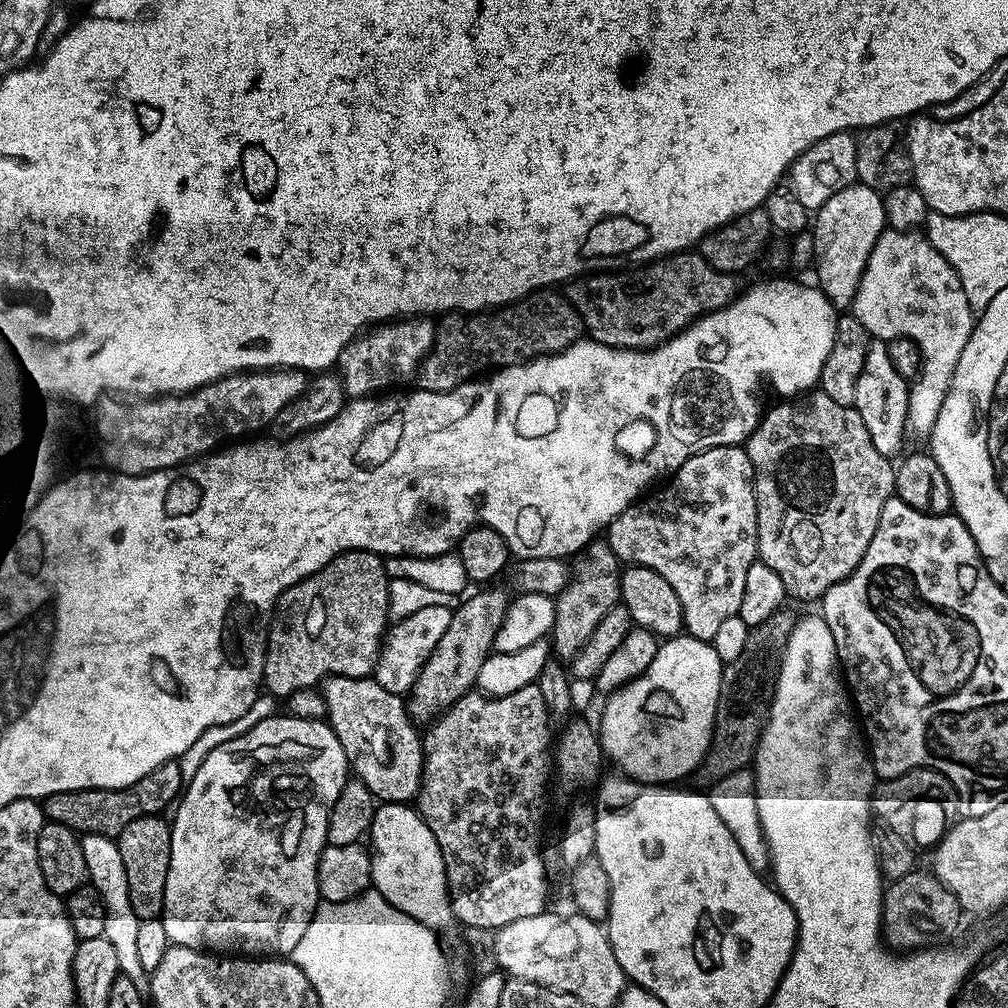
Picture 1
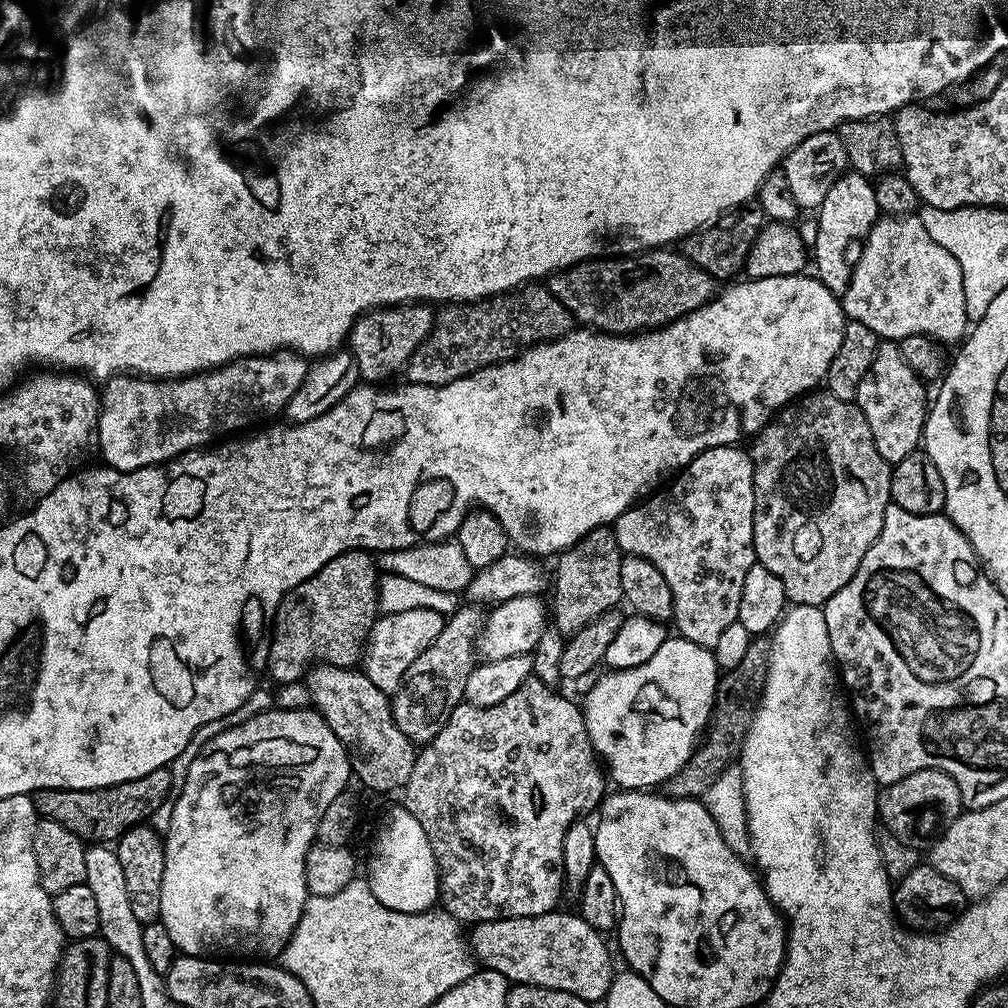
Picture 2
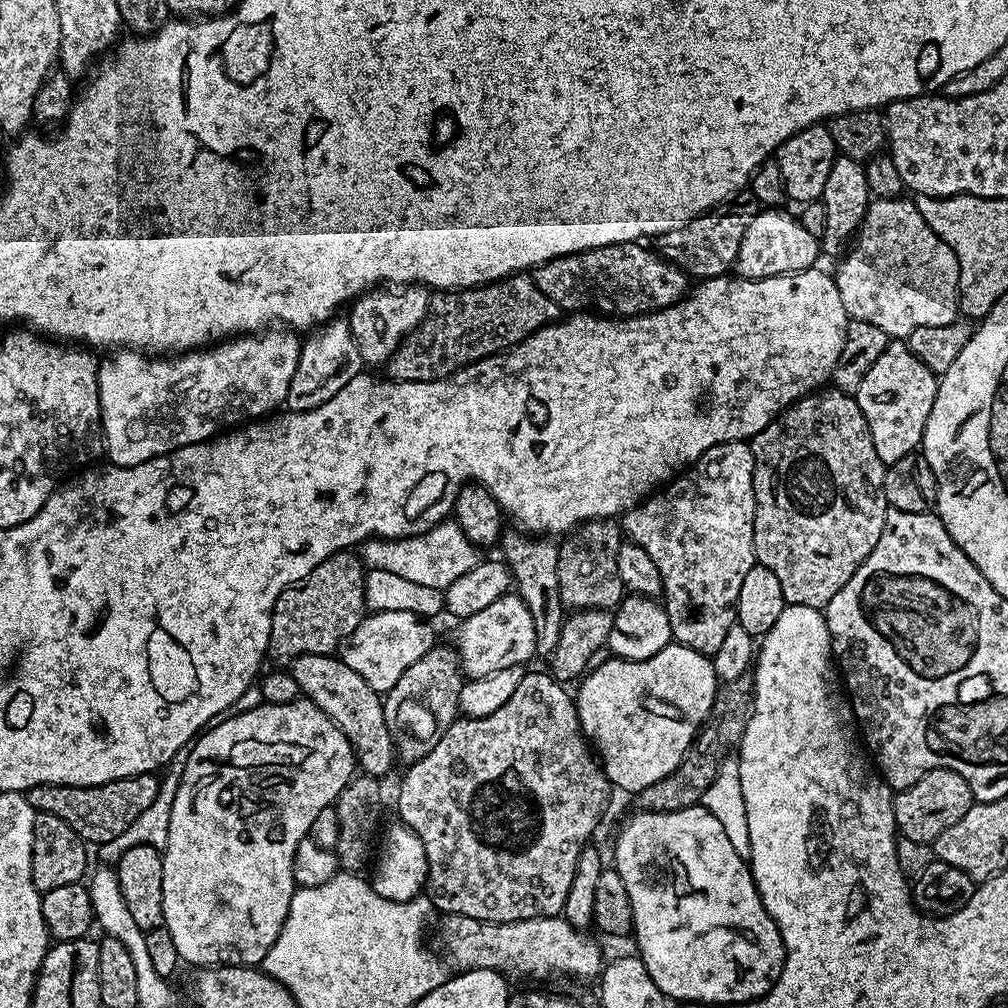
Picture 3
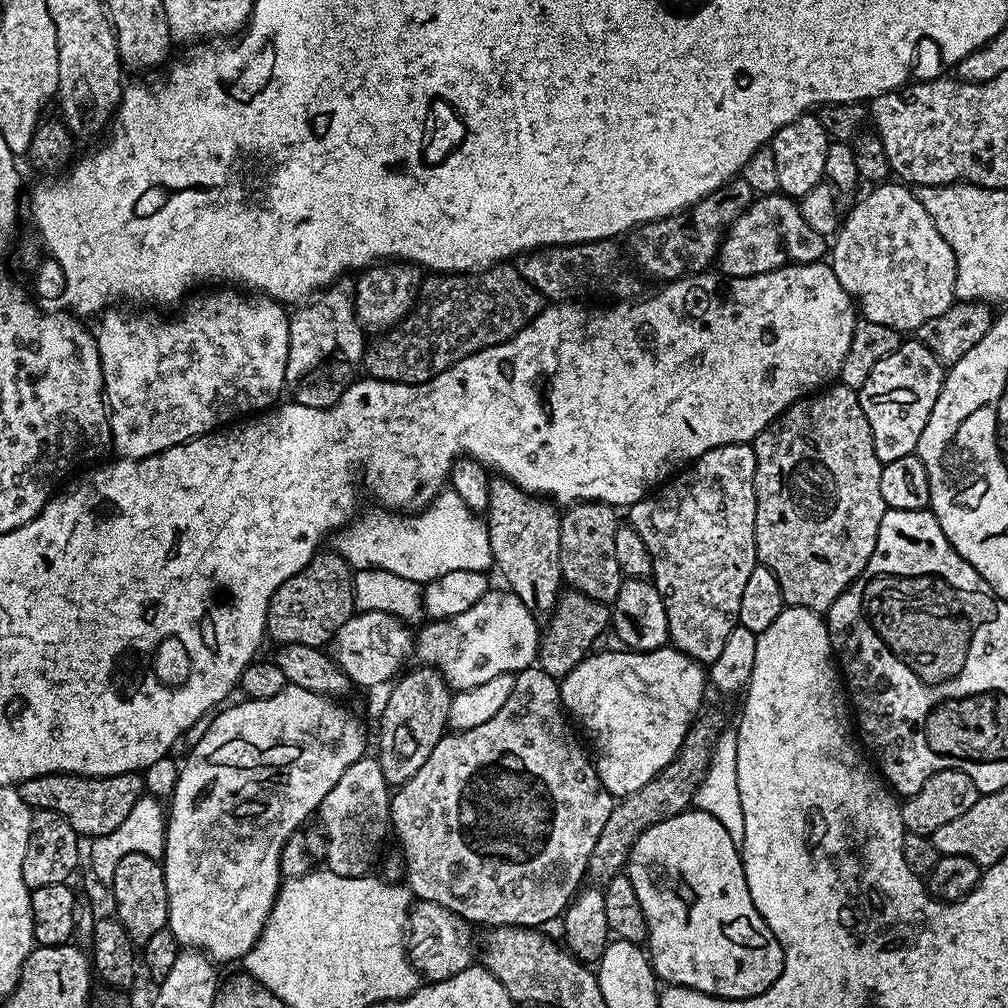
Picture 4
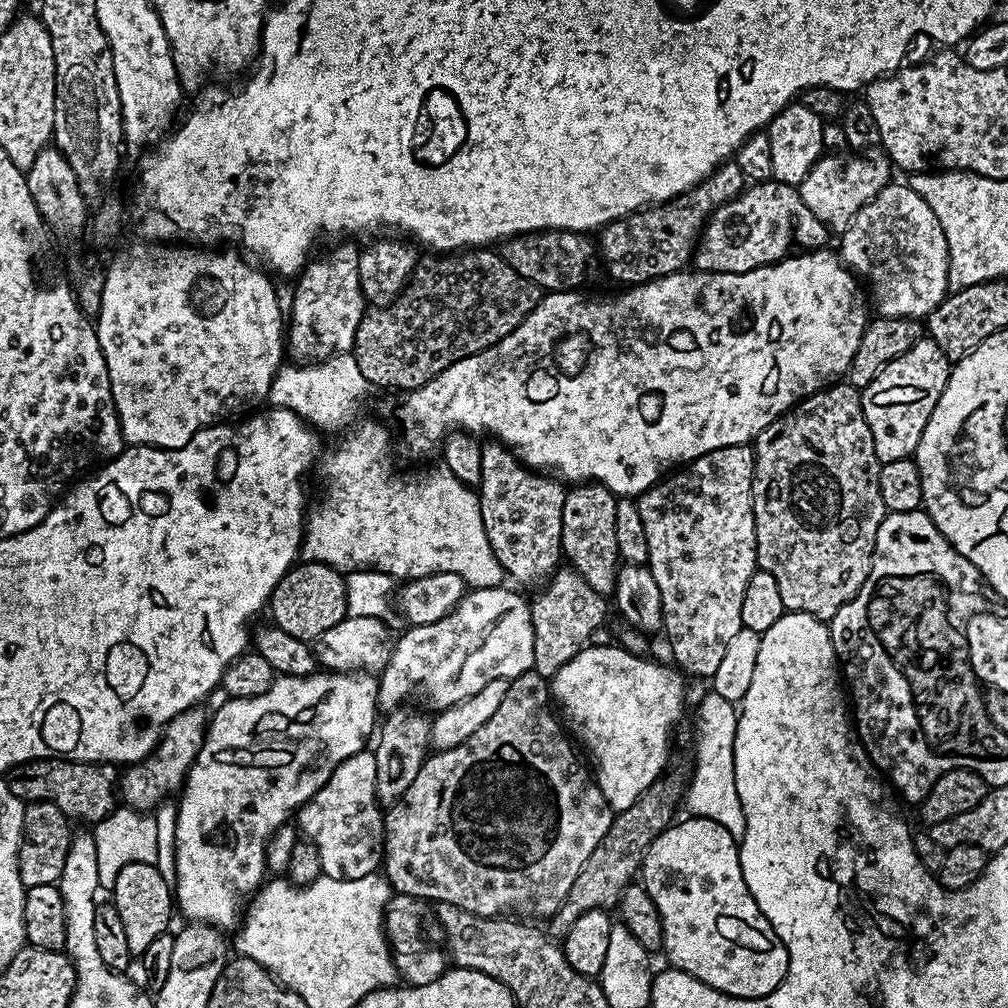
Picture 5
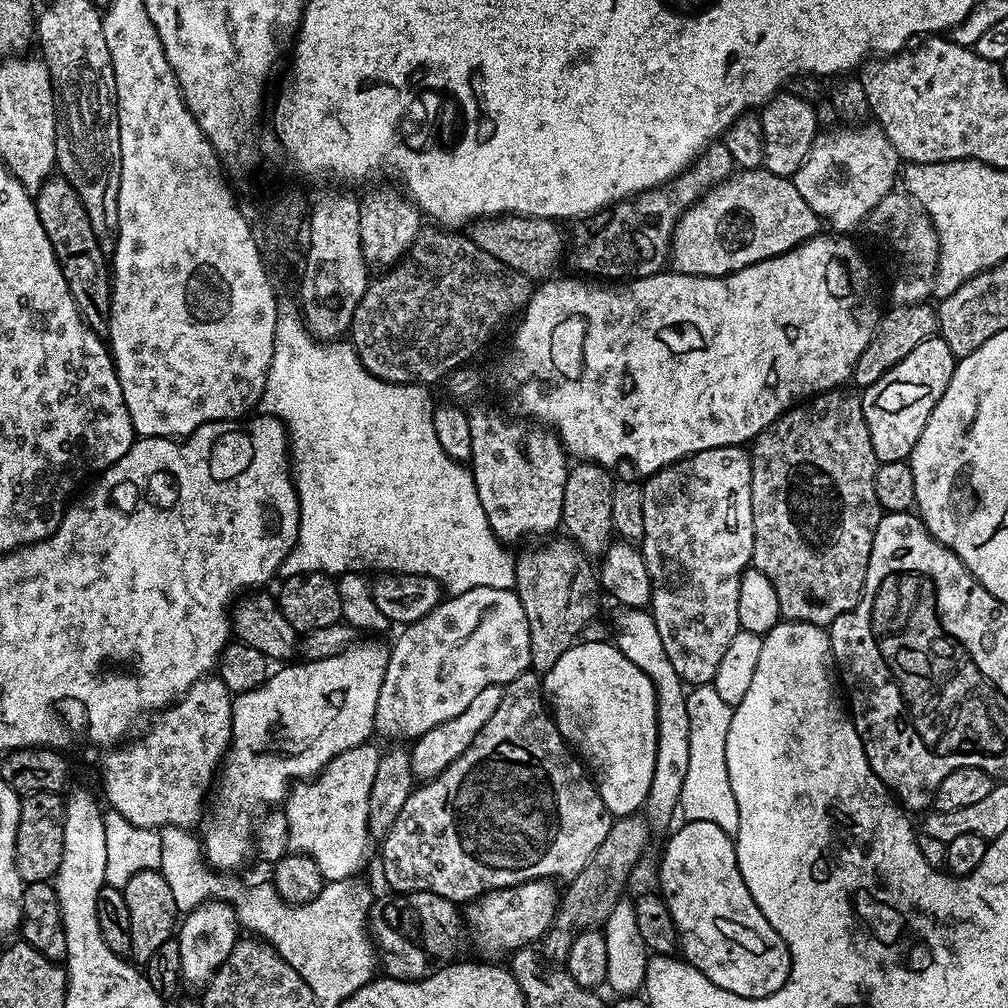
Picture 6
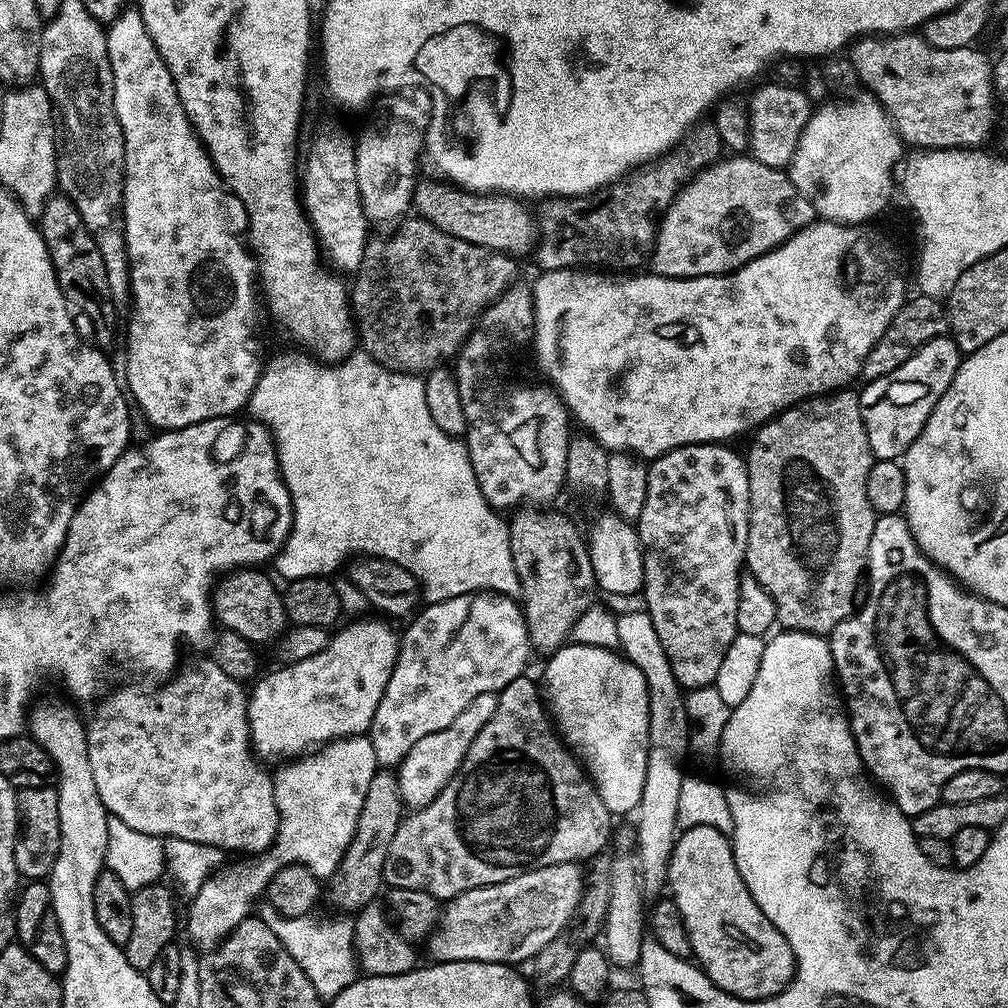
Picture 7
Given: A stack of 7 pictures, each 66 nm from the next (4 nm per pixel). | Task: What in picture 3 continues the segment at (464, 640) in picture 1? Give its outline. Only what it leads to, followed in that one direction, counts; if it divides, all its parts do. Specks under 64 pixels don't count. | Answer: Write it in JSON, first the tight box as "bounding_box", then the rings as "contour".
{"bounding_box":[383,646,465,765],"contour":[[[434,646],[383,697],[386,726],[396,747],[396,755],[405,765],[421,760],[446,734],[446,730],[457,719],[460,703],[458,694],[462,690],[465,677],[460,670],[460,657],[455,647]]]}

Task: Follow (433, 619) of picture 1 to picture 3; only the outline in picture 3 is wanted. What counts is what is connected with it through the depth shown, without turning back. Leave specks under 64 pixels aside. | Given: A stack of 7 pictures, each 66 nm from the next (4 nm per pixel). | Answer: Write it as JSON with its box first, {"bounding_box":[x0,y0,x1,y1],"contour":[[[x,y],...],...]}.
{"bounding_box":[342,610,434,694],"contour":[[[386,610],[365,615],[343,645],[342,659],[350,670],[366,678],[375,692],[387,694],[398,683],[398,678],[434,647],[432,628],[428,624],[431,623],[410,610]]]}

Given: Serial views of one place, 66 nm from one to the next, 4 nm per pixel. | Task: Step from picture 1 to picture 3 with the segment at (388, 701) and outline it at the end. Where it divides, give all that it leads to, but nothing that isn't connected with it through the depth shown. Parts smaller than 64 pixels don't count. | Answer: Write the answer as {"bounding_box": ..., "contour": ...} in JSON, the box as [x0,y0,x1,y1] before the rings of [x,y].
{"bounding_box":[290,654,398,778],"contour":[[[302,654],[291,657],[290,664],[294,682],[298,682],[300,696],[317,704],[338,725],[342,734],[346,734],[359,771],[365,776],[384,778],[391,770],[392,763],[397,763],[398,757],[390,738],[390,730],[386,726],[381,693],[375,692],[366,678],[350,670],[350,666],[346,666],[346,662],[335,655]]]}

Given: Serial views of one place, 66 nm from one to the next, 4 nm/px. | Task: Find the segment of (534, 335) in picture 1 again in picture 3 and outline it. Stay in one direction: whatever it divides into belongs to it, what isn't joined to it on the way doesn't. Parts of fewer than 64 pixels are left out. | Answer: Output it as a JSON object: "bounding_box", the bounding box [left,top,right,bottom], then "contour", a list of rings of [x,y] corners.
{"bounding_box":[387,274,562,382],"contour":[[[528,274],[507,276],[494,284],[480,284],[476,288],[437,291],[428,301],[426,318],[388,360],[387,375],[394,380],[410,382],[440,380],[466,364],[507,352],[539,328],[559,321],[561,316],[562,309],[534,286]]]}

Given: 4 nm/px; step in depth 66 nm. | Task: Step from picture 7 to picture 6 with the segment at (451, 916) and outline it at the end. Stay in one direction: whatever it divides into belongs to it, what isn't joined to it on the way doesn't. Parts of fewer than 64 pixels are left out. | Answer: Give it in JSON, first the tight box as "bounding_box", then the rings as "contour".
{"bounding_box":[466,879,558,956],"contour":[[[551,879],[527,880],[509,888],[499,888],[479,896],[466,908],[466,928],[471,943],[480,952],[496,956],[499,952],[511,954],[535,945],[544,939],[554,922],[558,907],[558,888]]]}

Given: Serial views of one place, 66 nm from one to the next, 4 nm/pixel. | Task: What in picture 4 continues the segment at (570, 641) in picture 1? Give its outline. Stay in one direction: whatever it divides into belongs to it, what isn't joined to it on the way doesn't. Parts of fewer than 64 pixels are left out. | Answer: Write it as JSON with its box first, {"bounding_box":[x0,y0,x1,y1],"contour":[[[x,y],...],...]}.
{"bounding_box":[560,502,622,605],"contour":[[[581,502],[563,509],[560,518],[560,574],[563,583],[573,592],[580,592],[586,598],[600,604],[611,605],[618,594],[622,573],[618,557],[614,554],[614,534],[618,527],[617,509],[611,504]]]}

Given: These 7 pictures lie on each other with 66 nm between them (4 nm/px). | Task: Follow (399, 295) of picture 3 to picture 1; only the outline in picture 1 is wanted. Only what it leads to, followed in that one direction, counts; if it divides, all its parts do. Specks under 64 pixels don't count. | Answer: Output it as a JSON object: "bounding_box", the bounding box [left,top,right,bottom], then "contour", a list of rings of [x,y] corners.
{"bounding_box":[338,318,437,398],"contour":[[[401,318],[361,332],[345,346],[338,361],[338,379],[345,397],[372,398],[411,381],[419,372],[420,364],[432,352],[436,326],[437,321],[432,318]]]}

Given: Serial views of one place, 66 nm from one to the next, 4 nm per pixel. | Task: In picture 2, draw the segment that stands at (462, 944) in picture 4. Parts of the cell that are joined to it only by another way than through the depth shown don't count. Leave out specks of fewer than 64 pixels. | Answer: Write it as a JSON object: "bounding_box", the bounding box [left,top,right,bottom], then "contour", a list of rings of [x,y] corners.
{"bounding_box":[470,911,614,1002],"contour":[[[560,911],[471,925],[470,951],[484,968],[494,969],[513,985],[556,988],[589,1002],[603,1001],[614,977],[607,939],[575,911]]]}

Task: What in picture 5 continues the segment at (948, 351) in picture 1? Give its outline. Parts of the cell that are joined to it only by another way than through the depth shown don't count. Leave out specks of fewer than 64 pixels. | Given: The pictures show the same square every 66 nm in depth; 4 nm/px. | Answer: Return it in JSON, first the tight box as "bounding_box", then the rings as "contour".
{"bounding_box":[838,182,949,321],"contour":[[[889,182],[877,196],[866,202],[866,206],[862,206],[862,210],[858,210],[858,214],[854,214],[850,226],[839,233],[838,240],[840,259],[849,272],[866,281],[871,303],[874,308],[876,303],[875,311],[879,315],[923,321],[949,295],[948,247],[946,234],[942,234],[942,222],[938,222],[934,210],[926,206],[926,198],[918,195],[911,183]]]}

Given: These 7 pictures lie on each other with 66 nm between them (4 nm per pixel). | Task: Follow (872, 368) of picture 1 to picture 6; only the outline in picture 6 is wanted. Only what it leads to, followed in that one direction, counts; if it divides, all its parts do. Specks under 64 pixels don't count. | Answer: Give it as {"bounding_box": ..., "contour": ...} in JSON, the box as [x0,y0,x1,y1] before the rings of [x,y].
{"bounding_box":[860,334,957,463],"contour":[[[937,334],[914,346],[912,353],[906,354],[898,366],[886,370],[878,382],[863,389],[860,396],[862,414],[879,463],[907,460],[912,455],[934,406],[938,406],[938,398],[942,398],[942,394],[946,394],[946,386],[950,386],[957,359],[950,346],[946,346],[944,339]]]}

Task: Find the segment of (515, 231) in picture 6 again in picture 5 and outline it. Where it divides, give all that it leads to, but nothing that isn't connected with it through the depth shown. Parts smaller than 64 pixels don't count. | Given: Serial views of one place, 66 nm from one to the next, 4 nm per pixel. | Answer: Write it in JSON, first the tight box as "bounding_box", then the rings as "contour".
{"bounding_box":[502,232,598,292],"contour":[[[527,232],[524,236],[513,236],[510,240],[503,241],[502,255],[504,261],[522,278],[526,278],[535,288],[549,292],[571,292],[581,287],[580,283],[588,276],[588,267],[592,264],[592,256],[597,255],[598,248],[595,243],[592,244],[587,235],[579,232]]]}

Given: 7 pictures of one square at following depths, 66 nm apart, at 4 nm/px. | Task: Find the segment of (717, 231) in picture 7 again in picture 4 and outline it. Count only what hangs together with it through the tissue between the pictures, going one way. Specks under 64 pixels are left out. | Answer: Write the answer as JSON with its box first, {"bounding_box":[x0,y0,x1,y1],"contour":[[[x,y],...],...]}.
{"bounding_box":[718,194,829,276],"contour":[[[783,194],[761,196],[734,221],[720,243],[718,268],[726,276],[757,276],[785,264],[815,264],[825,259],[829,241],[802,218],[800,205]]]}

